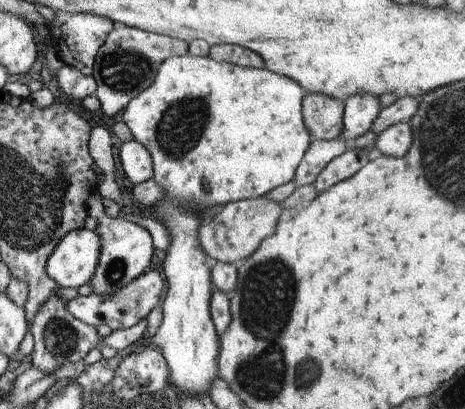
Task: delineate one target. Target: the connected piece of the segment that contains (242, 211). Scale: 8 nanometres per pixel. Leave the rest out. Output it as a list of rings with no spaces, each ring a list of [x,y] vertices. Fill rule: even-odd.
[[[264,196],[246,198],[239,202],[229,202],[218,208],[213,217],[199,226],[199,246],[212,262],[234,264],[246,259],[267,236],[273,234],[275,224],[284,217],[278,202],[269,202]]]

